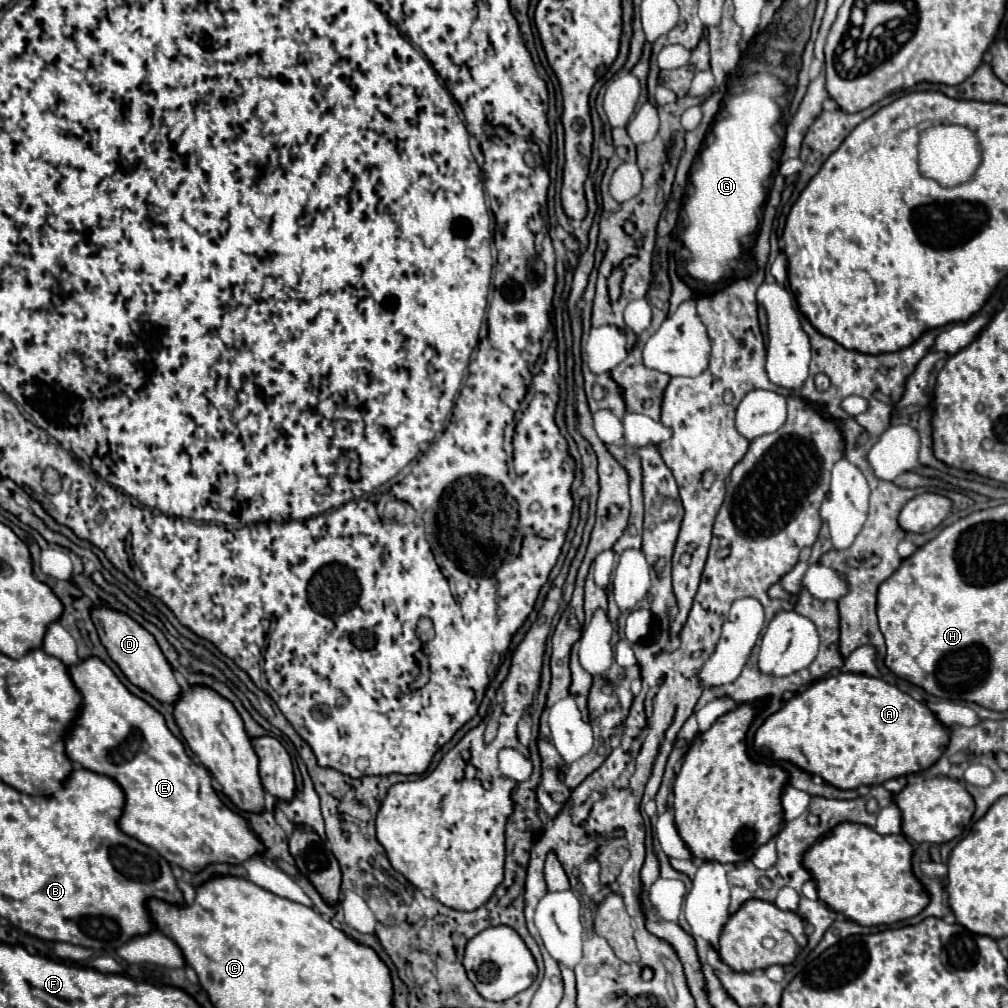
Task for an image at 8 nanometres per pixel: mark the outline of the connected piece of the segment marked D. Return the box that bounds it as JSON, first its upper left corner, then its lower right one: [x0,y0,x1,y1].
[91,604,181,704]

